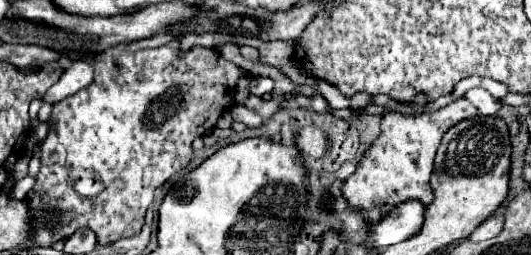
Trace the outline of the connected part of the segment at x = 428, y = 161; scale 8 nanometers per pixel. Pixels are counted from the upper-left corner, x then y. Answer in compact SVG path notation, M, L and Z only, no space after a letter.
M454 100L440 110L422 112L418 116L402 116L396 112L384 114L382 134L364 152L356 172L348 176L342 184L342 196L346 198L348 206L360 210L362 218L368 224L374 224L382 220L400 202L418 200L424 206L430 204L434 194L428 178L432 174L438 144L448 128L452 128L460 120L474 118L476 112L478 110L468 100Z

